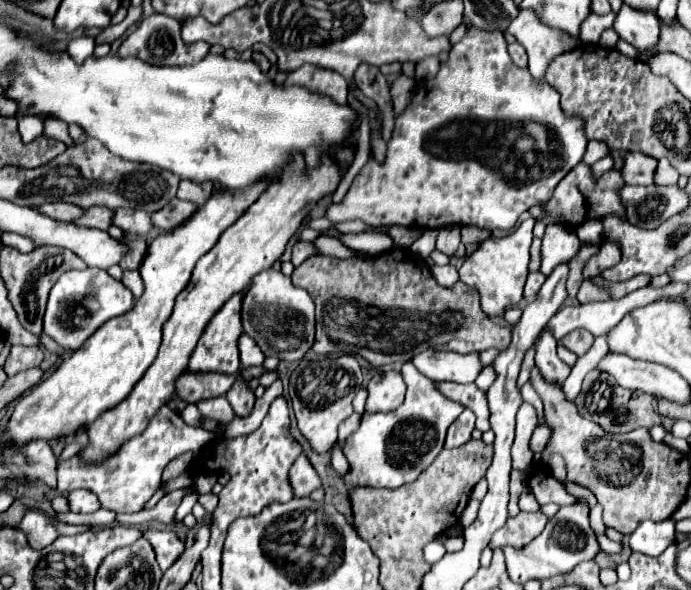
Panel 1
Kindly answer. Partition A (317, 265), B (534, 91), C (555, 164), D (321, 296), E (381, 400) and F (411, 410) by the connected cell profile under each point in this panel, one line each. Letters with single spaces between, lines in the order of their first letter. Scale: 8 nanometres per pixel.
A D
B C
E
F

